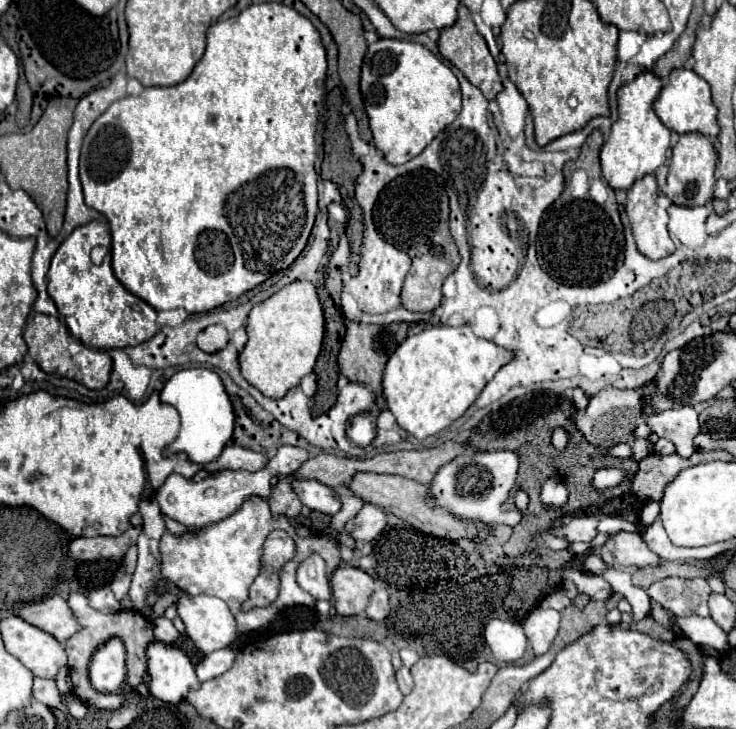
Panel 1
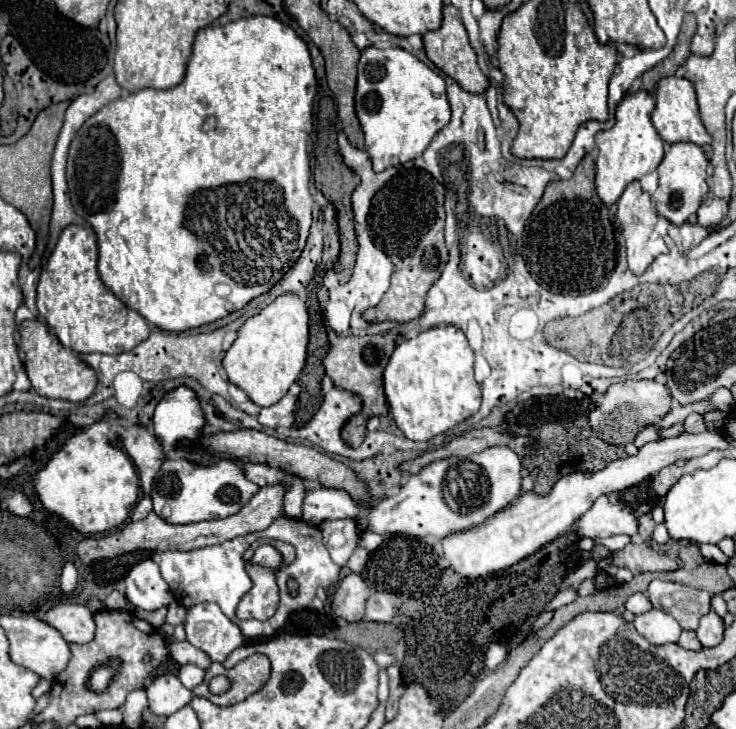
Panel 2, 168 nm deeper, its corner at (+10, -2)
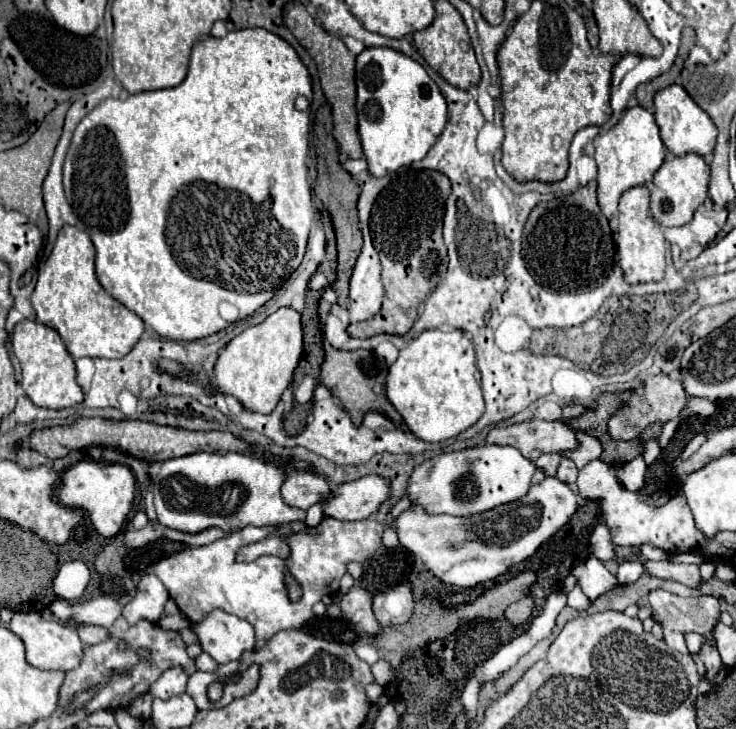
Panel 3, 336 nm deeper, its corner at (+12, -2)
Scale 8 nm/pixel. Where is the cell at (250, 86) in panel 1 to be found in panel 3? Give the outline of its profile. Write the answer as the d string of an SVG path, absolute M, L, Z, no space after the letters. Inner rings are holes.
M248 27L230 31L222 39L206 37L198 41L192 47L188 75L178 87L142 91L136 95L128 95L126 99L106 99L78 123L64 163L66 199L84 223L84 231L90 235L96 247L96 277L100 285L114 299L134 311L158 335L176 341L194 341L222 331L230 323L244 319L252 315L258 307L262 307L298 269L314 219L312 191L306 167L310 119L308 113L302 113L294 107L298 95L306 95L308 99L312 99L312 83L310 73L294 47L272 31Z

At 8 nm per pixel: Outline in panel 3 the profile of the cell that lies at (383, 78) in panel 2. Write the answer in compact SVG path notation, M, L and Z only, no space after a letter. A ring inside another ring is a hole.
M366 47L356 59L358 133L374 177L420 161L442 133L448 113L440 87L412 57L390 47Z

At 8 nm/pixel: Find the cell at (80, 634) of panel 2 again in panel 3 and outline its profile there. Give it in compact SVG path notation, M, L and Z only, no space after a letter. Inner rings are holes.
M78 627L76 633L80 635L80 641L86 645L96 645L96 643L108 639L106 627Z

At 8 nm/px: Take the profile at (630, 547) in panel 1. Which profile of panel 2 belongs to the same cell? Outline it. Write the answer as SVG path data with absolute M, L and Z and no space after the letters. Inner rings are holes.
M630 543L622 551L612 553L612 563L616 567L628 567L632 573L644 571L674 571L680 569L678 561L654 551L646 543Z

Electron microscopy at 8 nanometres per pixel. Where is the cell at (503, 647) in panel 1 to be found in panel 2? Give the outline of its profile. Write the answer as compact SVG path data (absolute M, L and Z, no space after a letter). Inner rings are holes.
M492 641L488 651L486 651L486 659L484 659L484 667L486 669L496 669L504 659L506 659L508 651L506 651L506 645L504 643L498 643L498 641Z

